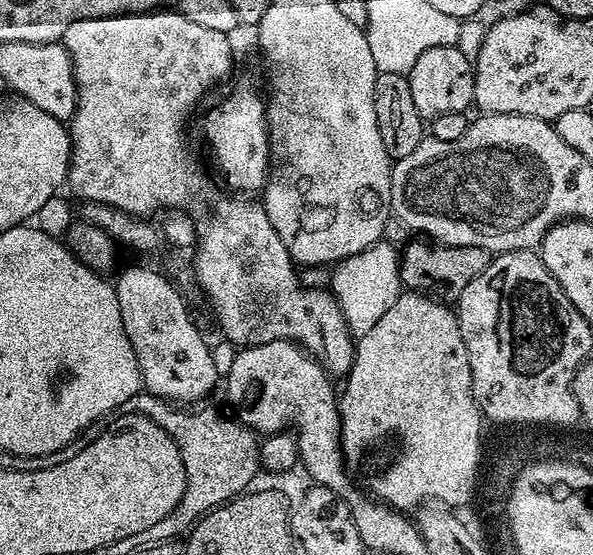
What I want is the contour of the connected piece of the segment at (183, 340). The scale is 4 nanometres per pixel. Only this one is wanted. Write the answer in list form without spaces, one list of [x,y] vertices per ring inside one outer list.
[[[141,264],[123,269],[115,279],[115,287],[119,298],[119,318],[123,318],[123,330],[131,342],[131,350],[135,350],[144,391],[181,404],[204,401],[201,399],[216,384],[218,387],[217,364],[209,353],[208,342],[201,337],[196,322],[189,317],[189,308],[179,290],[181,288],[172,279],[169,281],[163,273],[153,268],[144,268]]]

